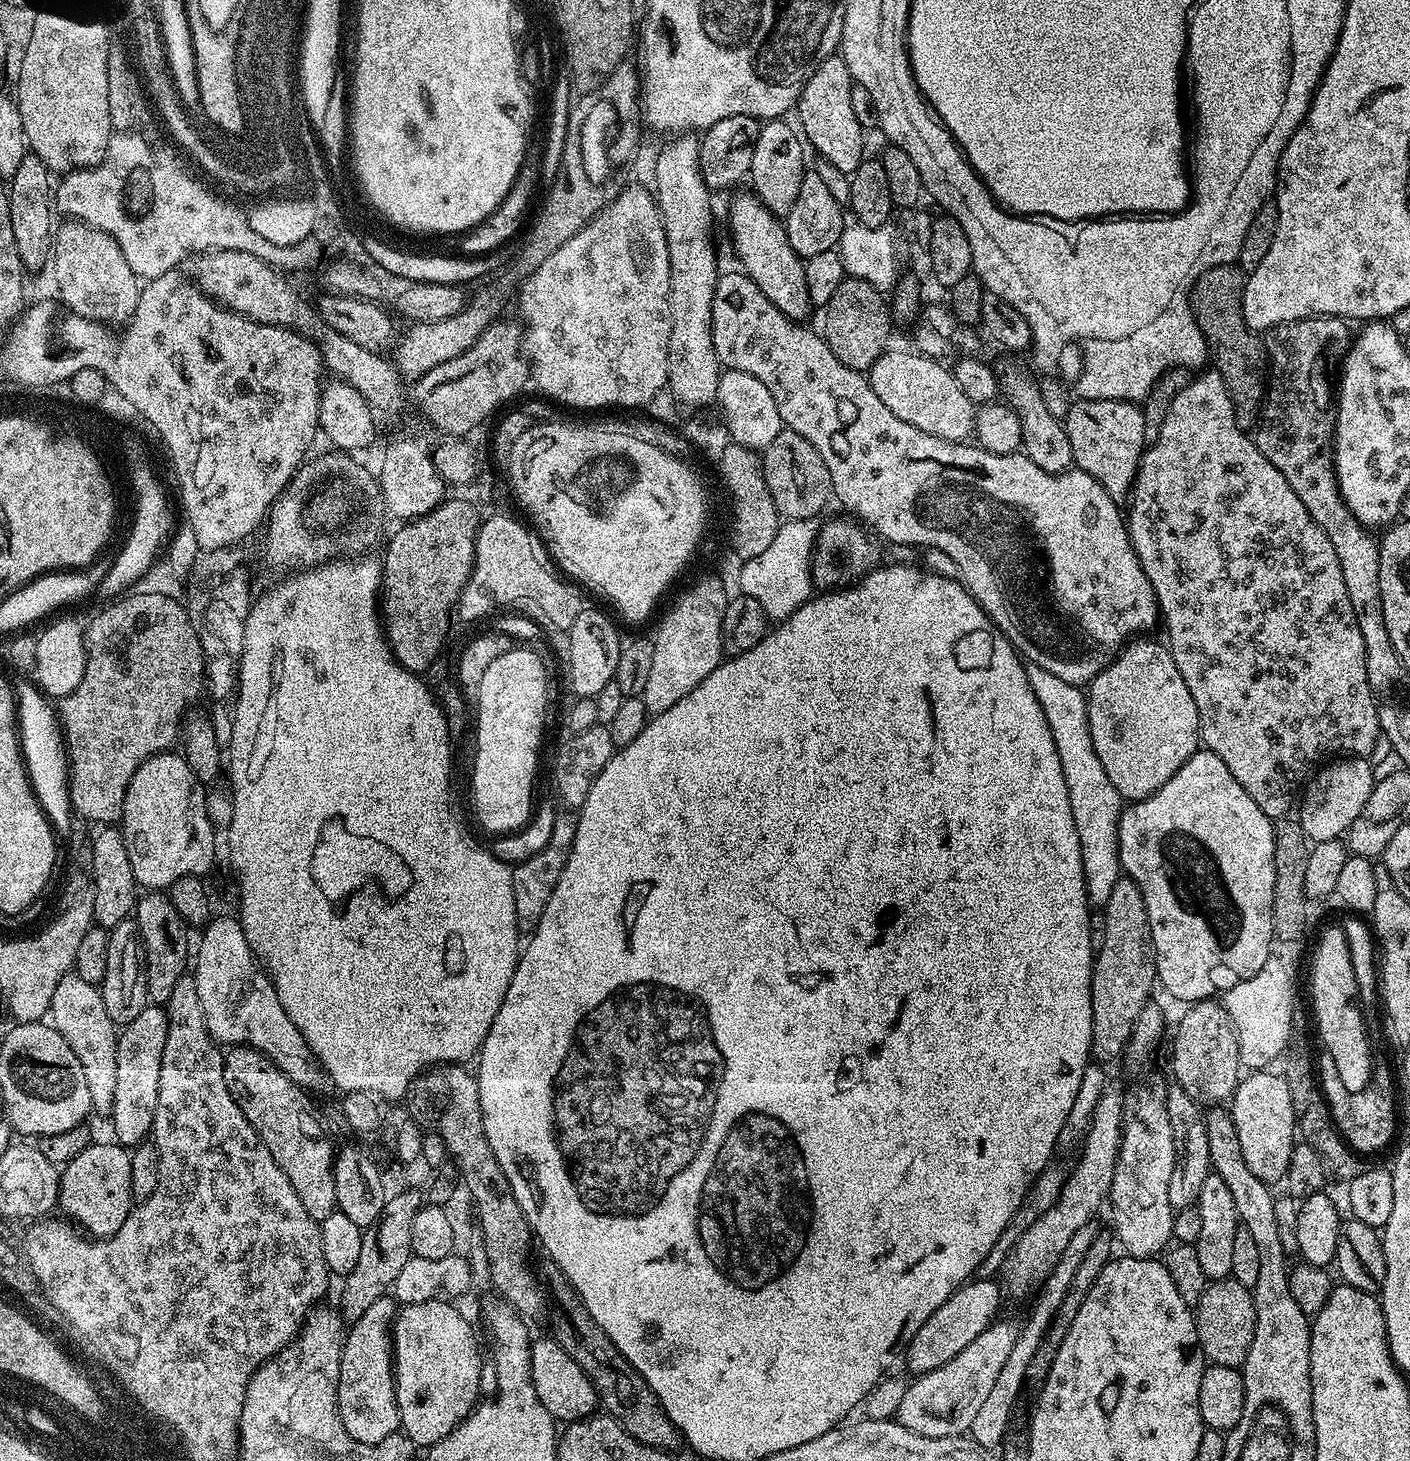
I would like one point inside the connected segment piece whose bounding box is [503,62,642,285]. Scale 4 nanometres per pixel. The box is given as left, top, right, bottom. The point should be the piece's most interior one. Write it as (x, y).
(603, 126)

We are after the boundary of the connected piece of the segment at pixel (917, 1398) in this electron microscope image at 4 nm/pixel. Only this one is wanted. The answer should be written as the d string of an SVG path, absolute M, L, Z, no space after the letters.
M1001 1317L945 1365L915 1377L909 1383L894 1418L900 1425L923 1437L950 1437L967 1433L1010 1356L1022 1326L1020 1318Z

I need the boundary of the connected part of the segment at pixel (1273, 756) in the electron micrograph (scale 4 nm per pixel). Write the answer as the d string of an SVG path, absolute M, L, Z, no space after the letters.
M1204 370L1193 376L1196 377L1173 398L1156 432L1156 441L1145 447L1140 458L1136 480L1126 504L1128 537L1156 595L1162 628L1164 624L1168 631L1166 647L1178 666L1178 674L1182 674L1182 682L1186 682L1190 690L1190 698L1194 698L1194 706L1198 706L1201 745L1226 762L1226 770L1238 778L1238 786L1254 798L1262 814L1269 818L1284 818L1291 813L1288 812L1291 808L1293 811L1302 789L1325 762L1333 758L1371 757L1376 740L1381 739L1376 713L1378 700L1370 686L1370 678L1366 678L1366 646L1362 642L1362 630L1358 630L1358 618L1354 618L1354 606L1350 594L1346 594L1344 571L1330 538L1326 538L1322 526L1310 518L1310 510L1306 510L1298 494L1290 490L1290 482L1270 466L1266 454L1258 450L1255 439L1238 426L1236 407L1232 404L1232 395L1226 390L1222 374Z

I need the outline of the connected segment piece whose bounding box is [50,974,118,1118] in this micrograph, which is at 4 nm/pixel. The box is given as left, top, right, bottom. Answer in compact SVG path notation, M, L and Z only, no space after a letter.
M75 974L64 976L62 982L58 982L58 990L54 990L50 1023L58 1030L58 1034L62 1034L62 1038L66 1038L66 1046L74 1050L78 1063L82 1065L86 1087L90 1089L93 1113L97 1117L99 1115L104 1118L111 1117L116 1089L116 1067L118 1067L116 1053L118 1026L112 1021L110 1014L106 1014L106 1002L99 987Z

